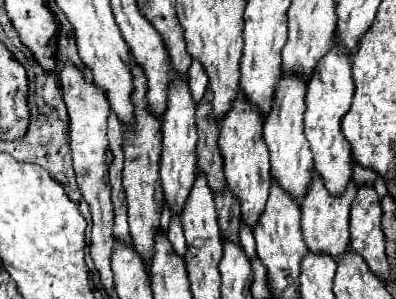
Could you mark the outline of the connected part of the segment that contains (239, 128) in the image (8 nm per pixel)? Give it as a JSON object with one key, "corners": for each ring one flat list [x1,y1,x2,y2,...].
{"corners":[[238,96,232,110,224,116,224,120,220,124,220,140,218,140,218,148,224,158,224,176,228,182,226,186,234,194,234,198,240,202,240,206,242,206,240,218,250,228,254,228,258,224,258,218,264,212,264,206,266,206,266,200,270,194,270,186,272,186,270,160,268,160,270,154,268,154,266,142,262,138,262,124,264,124,264,120,258,116,258,112,242,96]]}

